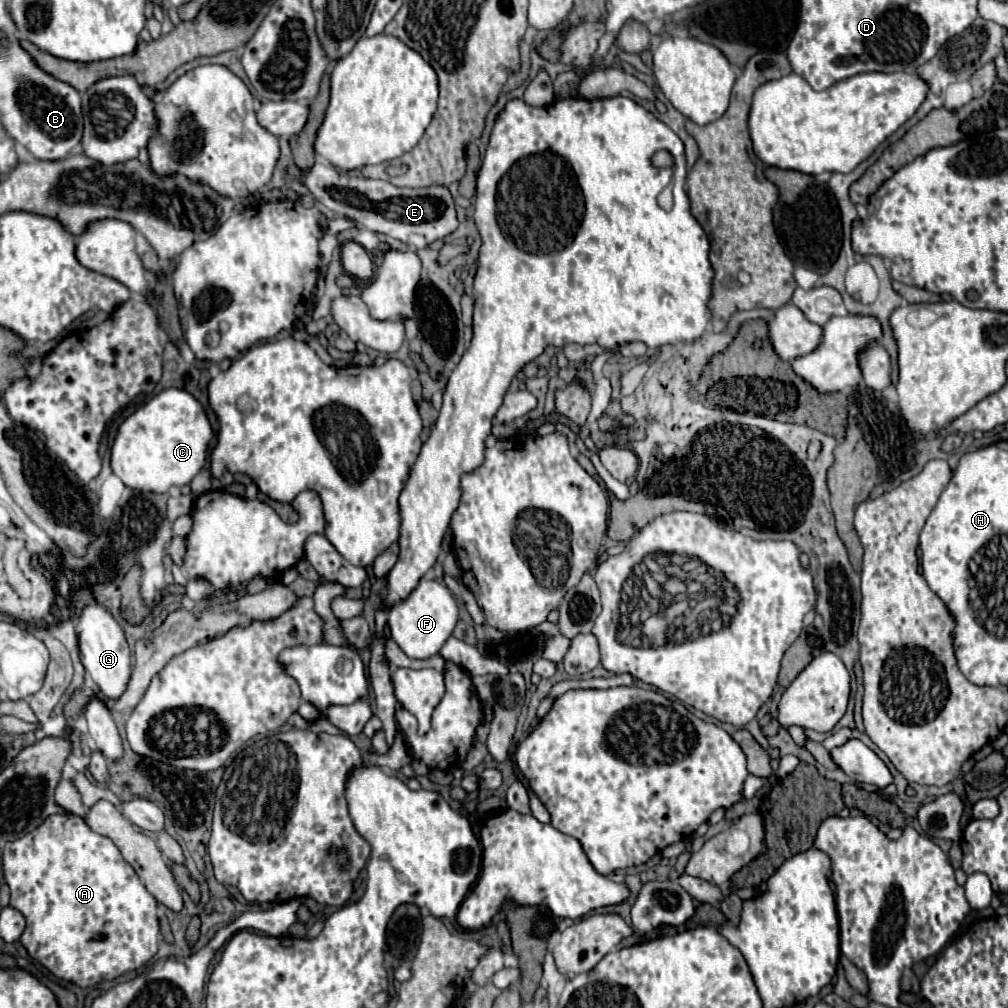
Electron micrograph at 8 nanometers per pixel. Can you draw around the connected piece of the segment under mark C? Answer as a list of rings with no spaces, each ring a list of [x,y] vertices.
[[[166,388],[122,420],[110,448],[110,468],[132,490],[168,492],[170,486],[190,484],[202,470],[210,440],[212,428],[200,402],[186,390]]]

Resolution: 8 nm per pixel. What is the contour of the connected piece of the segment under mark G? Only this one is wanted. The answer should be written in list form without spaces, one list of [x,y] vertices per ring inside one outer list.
[[[94,602],[84,606],[76,632],[80,642],[80,660],[84,668],[88,670],[92,680],[98,684],[104,698],[108,700],[118,698],[126,690],[126,682],[130,678],[130,666],[132,666],[132,656],[130,656],[130,648],[128,648],[122,626],[114,620],[114,616],[108,612],[104,604]]]

